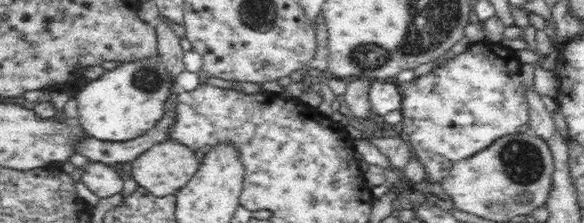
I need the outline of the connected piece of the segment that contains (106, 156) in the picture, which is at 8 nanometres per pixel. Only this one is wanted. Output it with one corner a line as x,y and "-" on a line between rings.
175,85
172,89
172,96
167,103
165,117
145,135
136,137
129,141
102,141
88,137
79,142
79,149
76,153
85,155
89,162
100,162
102,164
118,164
126,167
128,163
134,161
137,155
148,151
152,145
166,142
166,135
174,123
174,109
176,101
179,100
180,88

